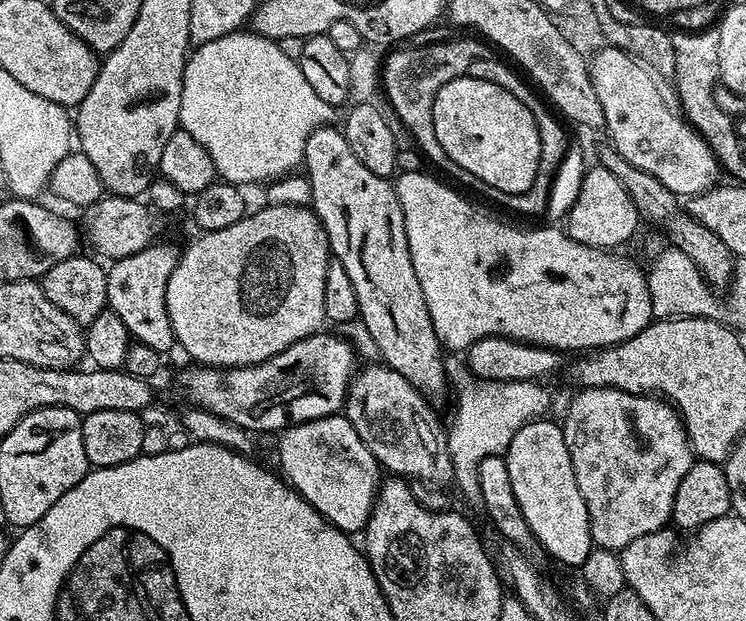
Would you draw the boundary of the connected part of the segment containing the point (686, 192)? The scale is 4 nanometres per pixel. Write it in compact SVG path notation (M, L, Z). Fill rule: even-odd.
M603 46L590 56L588 73L602 102L611 147L638 170L653 175L679 198L709 192L721 183L722 169L710 146L689 124L675 87L621 48Z

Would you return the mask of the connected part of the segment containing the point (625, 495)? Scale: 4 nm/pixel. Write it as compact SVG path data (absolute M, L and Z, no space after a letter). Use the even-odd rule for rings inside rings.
M585 388L573 395L568 413L562 417L562 427L566 438L566 450L570 450L570 462L574 466L574 478L578 478L578 490L582 490L582 502L586 502L586 514L590 518L590 534L595 547L606 548L619 553L621 548L630 546L634 538L642 538L642 534L659 532L671 521L672 507L674 506L674 494L678 494L678 482L686 478L686 470L694 463L692 443L684 429L684 421L680 419L679 412L663 398L657 398L652 394L639 396L623 392L617 388Z

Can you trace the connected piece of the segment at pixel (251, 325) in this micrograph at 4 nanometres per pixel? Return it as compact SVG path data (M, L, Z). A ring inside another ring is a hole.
M272 204L269 208L260 208L257 212L249 211L234 226L226 230L214 230L197 235L197 240L180 253L178 266L174 266L174 274L170 274L170 282L166 282L166 310L170 314L170 326L174 326L176 343L189 356L189 361L200 366L210 368L245 368L251 364L261 364L274 354L294 346L307 336L314 336L321 331L325 323L323 294L326 287L326 276L330 249L328 247L328 235L322 226L322 222L316 217L311 207L300 204Z

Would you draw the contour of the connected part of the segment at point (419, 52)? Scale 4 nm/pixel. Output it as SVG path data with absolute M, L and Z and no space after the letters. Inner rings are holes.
M460 36L457 40L448 40L446 42L436 42L428 46L420 46L418 48L396 48L382 64L382 90L386 92L388 100L396 112L399 120L404 124L405 128L410 132L415 141L413 143L421 152L422 156L432 165L436 164L438 167L446 170L454 177L459 178L460 181L474 187L481 189L483 184L480 179L475 178L469 171L462 170L456 162L443 149L441 142L438 141L438 134L434 129L434 100L437 97L438 91L447 82L453 81L454 78L462 75L467 75L471 65L470 56L466 54L466 46L468 46L468 36Z

